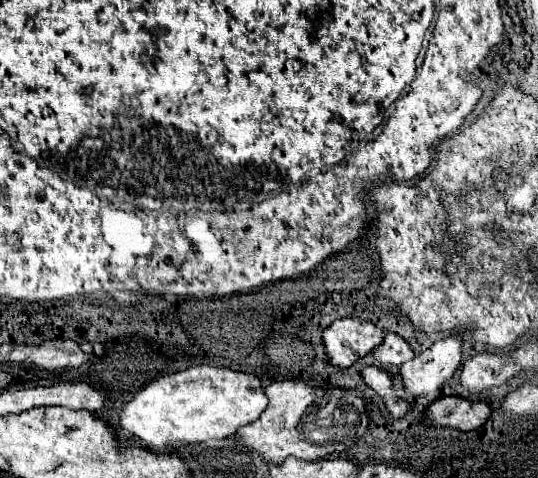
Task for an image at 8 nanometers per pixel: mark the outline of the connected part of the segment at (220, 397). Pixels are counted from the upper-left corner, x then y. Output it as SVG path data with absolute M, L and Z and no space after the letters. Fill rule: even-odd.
M191 366L183 372L165 374L143 388L119 412L117 430L121 438L131 438L135 446L161 450L179 442L199 444L227 438L239 426L259 418L265 408L267 396L257 376L217 366Z

